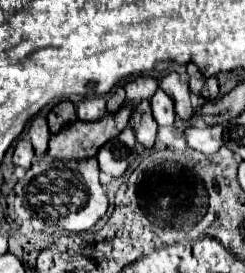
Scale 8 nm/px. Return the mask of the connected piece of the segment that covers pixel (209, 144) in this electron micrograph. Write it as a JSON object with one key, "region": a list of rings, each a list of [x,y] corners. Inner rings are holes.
{"region":[[[212,125],[212,127],[188,127],[184,131],[186,143],[190,149],[196,149],[204,155],[214,155],[220,145],[222,145],[222,125]]]}

